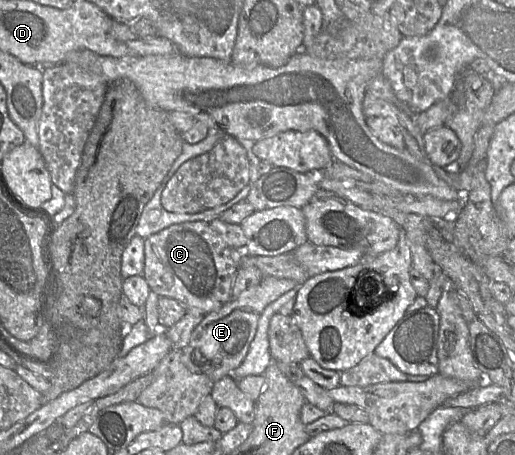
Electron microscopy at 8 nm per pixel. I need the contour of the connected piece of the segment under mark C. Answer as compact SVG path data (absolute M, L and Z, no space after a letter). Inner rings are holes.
M192 221L173 224L144 240L144 271L150 291L158 296L173 298L186 310L199 309L204 314L219 310L232 297L232 286L238 270L242 250L229 246L224 239L212 229L210 223Z

